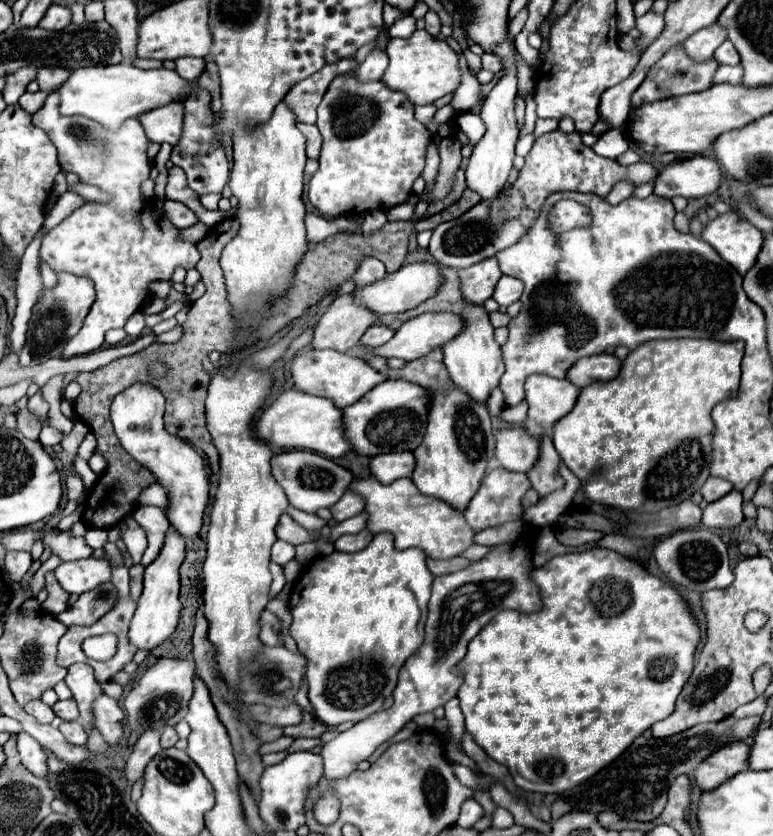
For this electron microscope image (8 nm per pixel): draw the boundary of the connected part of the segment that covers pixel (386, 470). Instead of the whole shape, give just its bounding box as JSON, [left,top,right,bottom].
[371,452,415,484]

